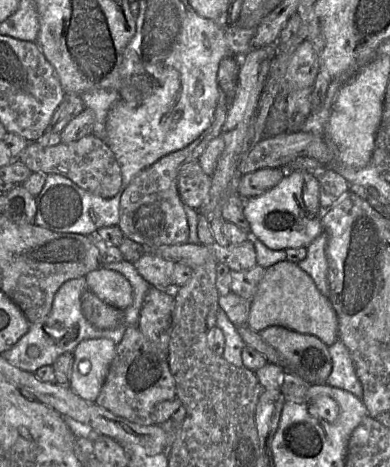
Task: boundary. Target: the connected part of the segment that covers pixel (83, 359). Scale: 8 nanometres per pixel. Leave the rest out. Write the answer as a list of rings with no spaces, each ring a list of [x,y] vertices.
[[[109,338],[86,339],[73,351],[69,388],[88,402],[95,402],[115,357],[117,344]]]

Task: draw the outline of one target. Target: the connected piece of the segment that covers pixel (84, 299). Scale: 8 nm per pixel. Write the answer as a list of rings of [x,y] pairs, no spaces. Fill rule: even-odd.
[[[89,289],[81,296],[81,308],[85,318],[96,328],[114,329],[123,323],[124,309],[107,304]]]

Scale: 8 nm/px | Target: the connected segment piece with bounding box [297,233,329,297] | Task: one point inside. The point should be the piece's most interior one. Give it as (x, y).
(315, 264)

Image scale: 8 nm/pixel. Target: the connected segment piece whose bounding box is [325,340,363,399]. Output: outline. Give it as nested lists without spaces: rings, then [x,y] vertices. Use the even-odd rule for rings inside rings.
[[[337,340],[328,346],[328,350],[332,359],[332,370],[325,384],[348,391],[362,399],[362,385],[356,375],[352,358],[346,346]]]

